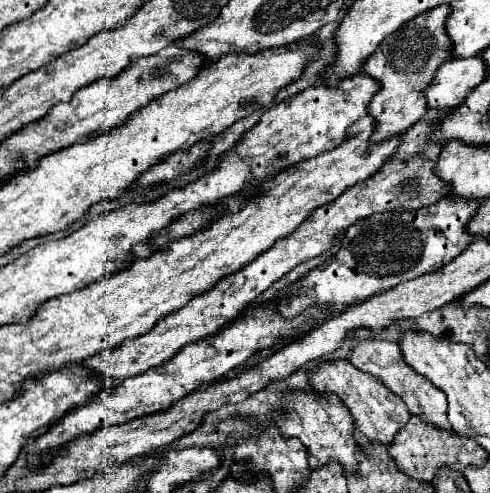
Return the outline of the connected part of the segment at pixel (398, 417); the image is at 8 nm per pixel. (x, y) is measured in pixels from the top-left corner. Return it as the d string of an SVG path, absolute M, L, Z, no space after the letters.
M337 359L337 361L323 361L315 369L307 371L309 383L313 385L315 391L327 395L327 393L337 393L339 399L349 407L355 423L355 441L363 447L367 447L371 441L381 441L381 443L391 443L395 433L407 423L411 413L407 411L405 403L391 393L377 377L359 371L353 363L347 359Z

